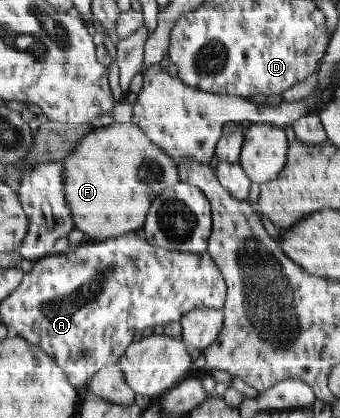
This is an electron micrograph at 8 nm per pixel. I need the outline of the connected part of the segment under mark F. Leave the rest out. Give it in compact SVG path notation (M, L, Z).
M133 121L128 123L114 122L112 124L93 128L85 137L80 139L80 145L72 155L64 160L66 173L66 205L72 208L72 216L76 222L76 229L88 234L90 242L117 238L128 232L142 228L150 213L152 204L166 188L181 181L179 166L176 160L154 144L146 132Z

